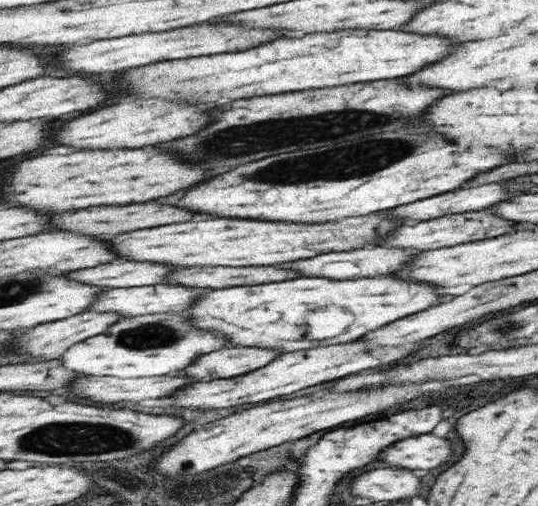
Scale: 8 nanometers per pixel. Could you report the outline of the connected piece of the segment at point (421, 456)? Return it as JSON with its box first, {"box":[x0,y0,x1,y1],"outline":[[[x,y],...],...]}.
{"box":[382,435,454,469],"outline":[[[422,435],[400,441],[382,457],[392,467],[406,467],[406,469],[436,469],[444,461],[448,461],[454,453],[454,445],[436,435]]]}

